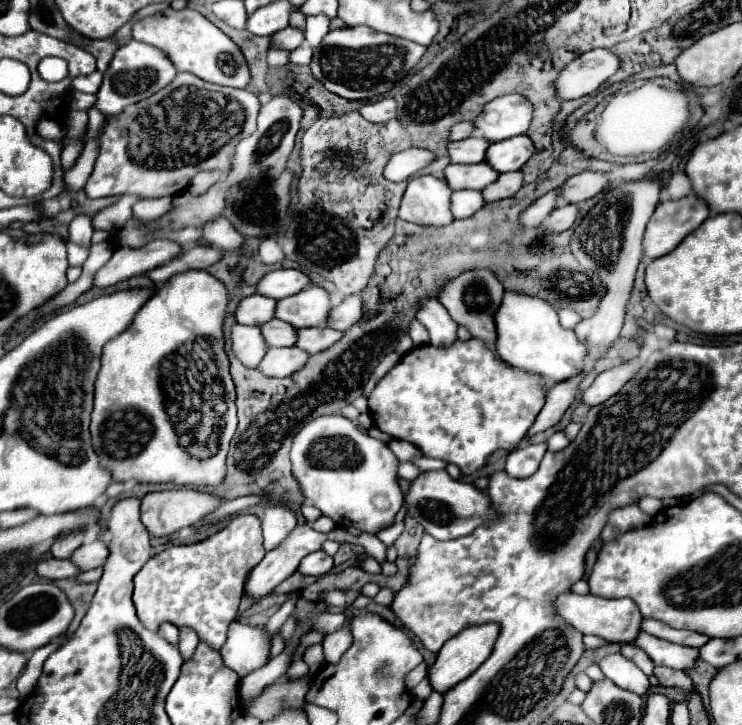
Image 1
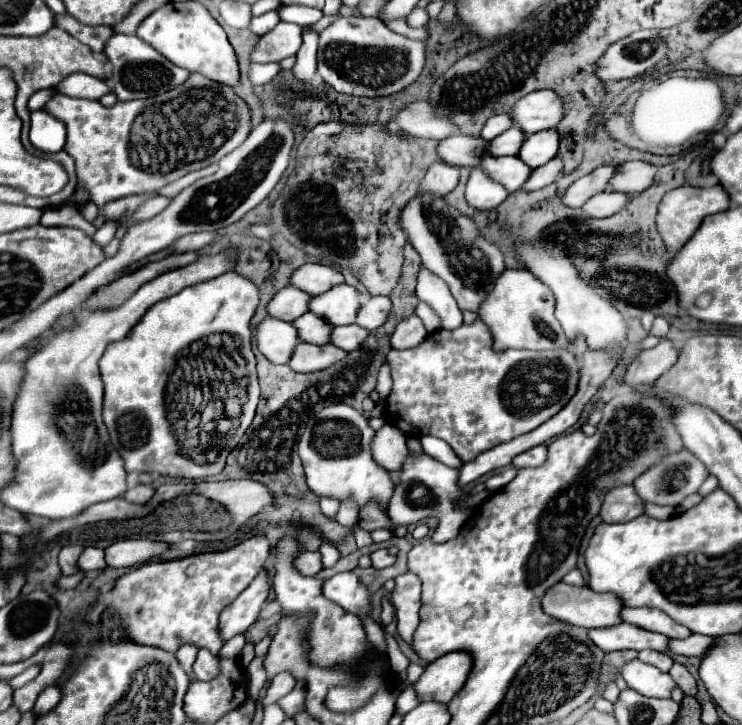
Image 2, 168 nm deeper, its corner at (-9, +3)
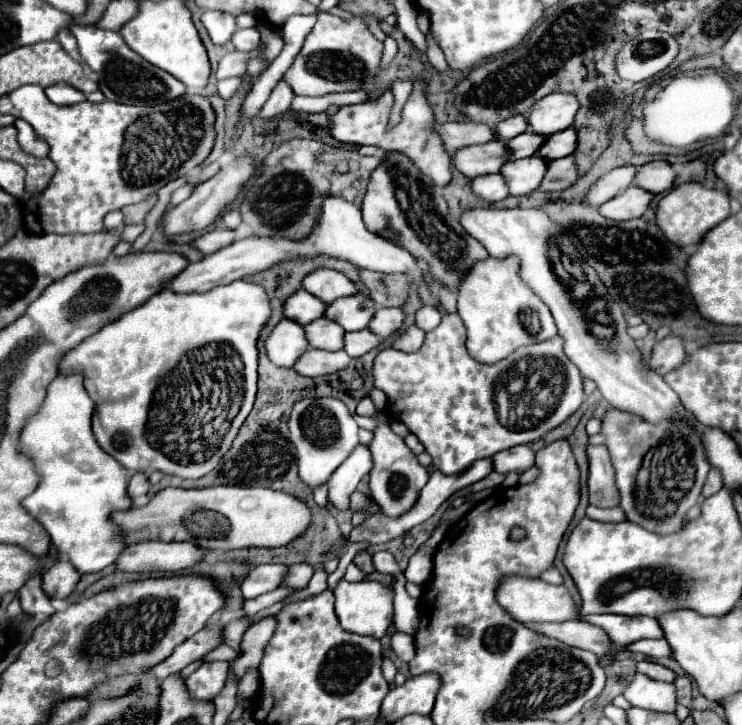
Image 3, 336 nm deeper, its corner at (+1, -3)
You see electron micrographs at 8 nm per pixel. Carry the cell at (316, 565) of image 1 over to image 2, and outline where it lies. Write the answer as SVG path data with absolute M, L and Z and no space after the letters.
M302 552L302 554L294 560L294 568L296 568L298 572L302 572L304 576L316 576L316 574L322 570L318 552Z

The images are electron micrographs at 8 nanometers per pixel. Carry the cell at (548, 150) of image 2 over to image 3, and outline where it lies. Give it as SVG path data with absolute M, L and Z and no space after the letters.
M566 128L562 132L548 136L544 144L540 146L540 150L536 152L536 156L544 160L556 160L556 158L564 158L572 154L574 148L576 148L576 132L572 128Z

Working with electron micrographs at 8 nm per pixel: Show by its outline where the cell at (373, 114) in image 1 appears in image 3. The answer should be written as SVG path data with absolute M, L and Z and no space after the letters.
M434 122L432 128L440 136L444 148L448 152L462 148L462 146L494 140L492 128L486 124L476 124L476 122L446 122L446 124Z

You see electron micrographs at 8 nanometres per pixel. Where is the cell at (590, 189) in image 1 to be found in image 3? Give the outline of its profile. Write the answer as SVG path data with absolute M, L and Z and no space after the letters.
M656 160L640 166L634 178L634 184L650 194L660 194L668 190L672 182L674 182L674 168L664 160Z

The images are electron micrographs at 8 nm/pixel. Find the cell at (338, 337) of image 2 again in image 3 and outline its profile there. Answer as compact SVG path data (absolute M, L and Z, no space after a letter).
M360 330L360 332L346 332L344 336L344 352L350 358L358 358L362 354L366 354L368 350L372 350L374 346L378 346L380 338L376 334L372 334L370 330Z

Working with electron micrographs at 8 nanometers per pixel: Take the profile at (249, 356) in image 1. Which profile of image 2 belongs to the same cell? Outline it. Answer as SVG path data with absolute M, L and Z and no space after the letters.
M266 318L256 330L256 340L260 352L274 364L286 364L300 342L294 326L278 318Z

